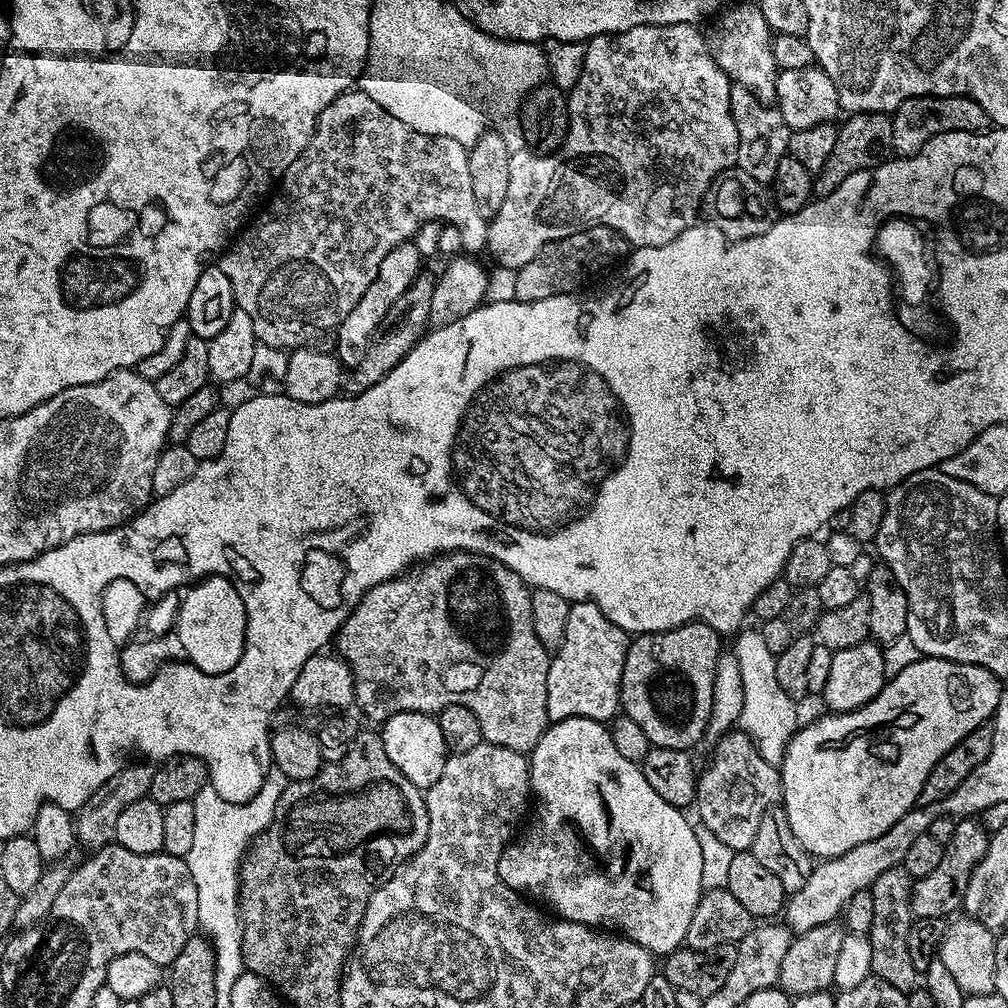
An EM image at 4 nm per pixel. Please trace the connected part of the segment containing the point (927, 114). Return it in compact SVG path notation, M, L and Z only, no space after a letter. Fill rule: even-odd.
M915 96L906 98L891 113L892 150L897 157L913 156L920 152L938 134L951 132L987 132L990 121L986 110L968 96Z

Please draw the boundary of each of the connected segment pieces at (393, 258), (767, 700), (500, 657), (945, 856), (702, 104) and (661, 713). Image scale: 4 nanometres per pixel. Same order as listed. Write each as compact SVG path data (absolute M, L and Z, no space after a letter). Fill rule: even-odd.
M412 242L399 244L394 250L390 250L390 254L386 254L386 258L382 258L382 266L378 266L378 278L370 282L370 290L366 290L366 294L358 298L358 306L354 306L354 310L350 310L350 314L346 314L339 328L335 329L334 355L345 369L351 370L358 366L358 362L362 362L366 346L376 333L376 327L386 318L390 306L394 306L394 302L398 302L398 298L402 298L405 290L421 275L420 263L422 257Z
M759 630L743 632L735 637L737 640L734 649L740 667L738 692L742 696L742 714L738 728L752 739L762 758L766 758L766 762L779 766L784 761L788 743L802 724L802 719L800 720L799 714L796 713L798 704L790 698L790 694L786 694L786 690L782 690L776 669L777 656L770 654L770 649L766 647Z
M445 552L427 561L423 566L413 567L393 580L374 586L360 599L358 606L346 618L346 622L334 637L335 651L347 662L356 679L355 707L360 707L359 711L365 717L368 715L372 720L383 722L399 712L438 714L451 704L466 706L474 710L474 718L478 718L478 726L482 726L482 734L487 743L497 744L506 750L531 753L532 748L550 726L546 710L546 674L550 652L542 646L542 642L538 642L538 634L534 634L534 618L530 618L531 597L529 585L525 584L517 572L488 556L480 556L477 552Z
M964 818L956 825L956 833L942 854L942 863L934 869L934 874L919 877L912 885L912 915L925 920L948 918L955 908L959 909L966 898L966 886L970 886L970 874L988 849L989 832L976 818Z
M643 24L625 32L594 36L587 41L581 76L577 84L567 93L568 133L562 146L551 156L539 156L536 152L516 150L510 158L510 183L506 190L506 198L502 201L498 214L494 214L488 221L486 252L496 259L495 263L499 267L517 269L526 266L526 262L530 262L530 258L534 258L534 254L538 254L538 250L546 246L546 242L566 238L566 234L576 232L580 228L593 228L595 224L610 226L610 230L618 230L618 234L622 234L622 238L626 238L629 245L636 248L653 248L678 238L678 234L682 234L697 223L706 193L721 176L736 167L739 138L730 112L730 92L733 83L720 69L718 62L714 62L705 33L701 29L699 32L698 29L696 24Z
M703 622L683 624L665 632L641 632L628 645L626 662L622 666L620 708L623 715L634 718L646 734L649 745L674 750L692 750L704 739L710 718L712 699L718 695L716 667L722 655L721 633Z

